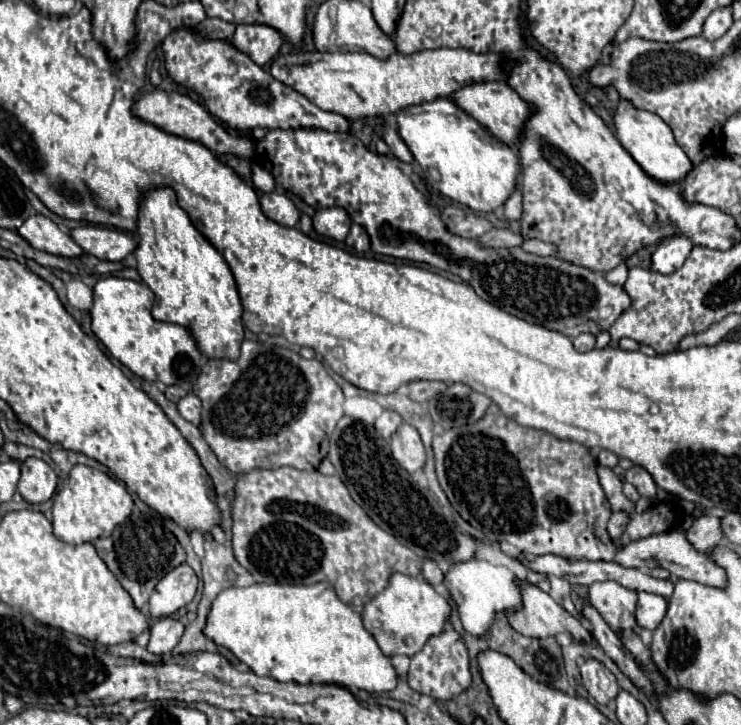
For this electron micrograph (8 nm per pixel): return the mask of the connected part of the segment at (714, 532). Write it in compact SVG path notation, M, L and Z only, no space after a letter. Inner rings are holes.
M700 516L694 526L686 532L688 542L700 550L700 552L710 552L714 546L718 546L724 538L722 524L718 516Z

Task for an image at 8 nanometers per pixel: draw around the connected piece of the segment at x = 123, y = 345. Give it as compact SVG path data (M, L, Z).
M104 276L94 286L92 332L110 350L110 354L130 368L136 376L150 382L178 384L188 388L196 382L202 368L202 354L196 348L192 334L184 326L158 322L152 318L154 292L144 282L134 282L118 276Z

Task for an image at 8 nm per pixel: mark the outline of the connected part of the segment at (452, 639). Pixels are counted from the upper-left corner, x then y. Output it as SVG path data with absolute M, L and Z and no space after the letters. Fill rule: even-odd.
M444 630L438 636L428 638L424 648L410 658L408 670L408 686L420 694L432 696L434 700L450 700L464 692L472 682L470 676L470 658L468 650L462 644L456 630Z

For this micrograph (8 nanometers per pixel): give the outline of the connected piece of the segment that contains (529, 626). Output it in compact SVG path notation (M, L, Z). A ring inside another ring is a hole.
M520 582L520 594L522 608L506 612L510 626L520 634L532 638L546 638L568 632L574 640L590 640L590 632L538 586Z

